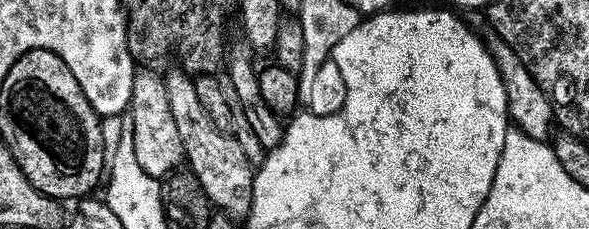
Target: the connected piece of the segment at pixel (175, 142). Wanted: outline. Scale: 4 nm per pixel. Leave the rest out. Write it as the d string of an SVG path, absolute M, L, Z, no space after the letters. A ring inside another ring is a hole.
M154 68L135 69L128 113L132 116L132 141L140 168L157 180L173 174L184 162L182 141L168 104L165 77L161 73L157 74Z

